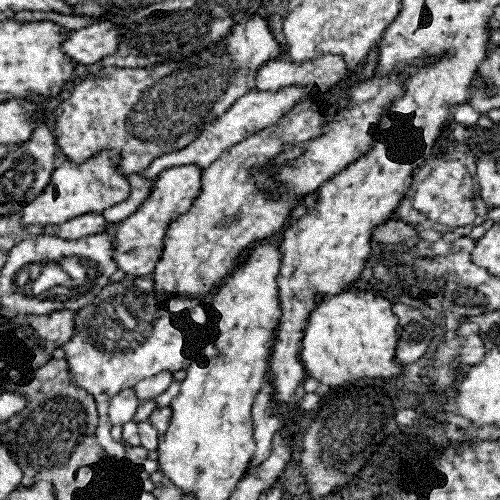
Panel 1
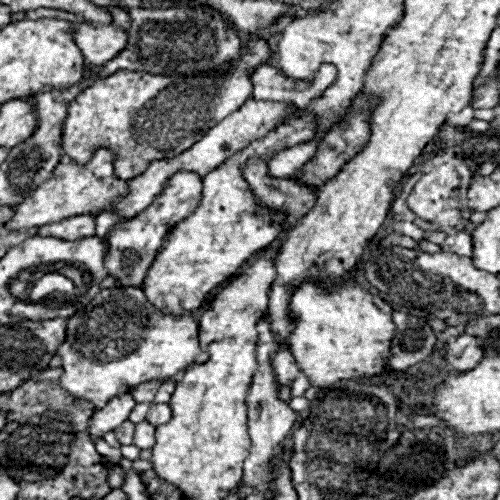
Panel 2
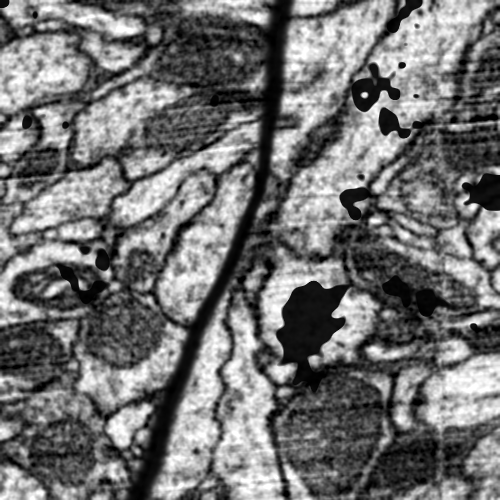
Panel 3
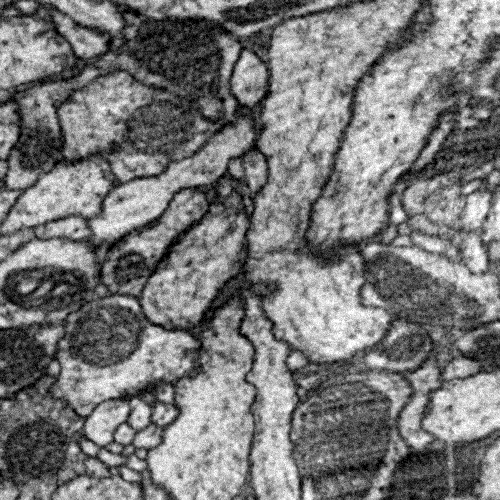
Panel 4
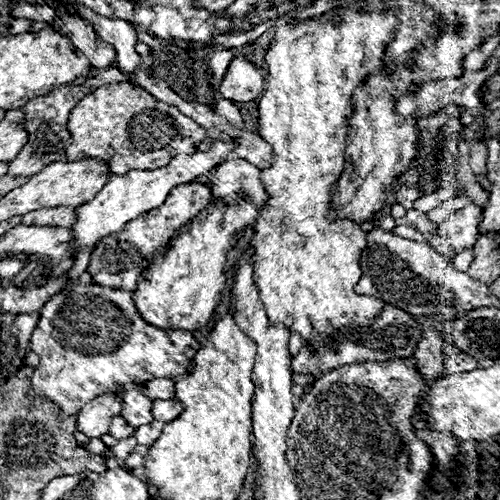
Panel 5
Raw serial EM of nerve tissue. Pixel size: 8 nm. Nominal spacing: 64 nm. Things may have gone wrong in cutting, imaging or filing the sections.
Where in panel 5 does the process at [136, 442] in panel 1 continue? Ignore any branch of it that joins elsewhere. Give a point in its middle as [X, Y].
[120, 429]

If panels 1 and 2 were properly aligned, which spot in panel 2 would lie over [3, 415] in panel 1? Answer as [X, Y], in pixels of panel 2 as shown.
[0, 425]

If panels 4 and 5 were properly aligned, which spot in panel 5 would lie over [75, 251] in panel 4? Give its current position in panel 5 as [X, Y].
[63, 237]

